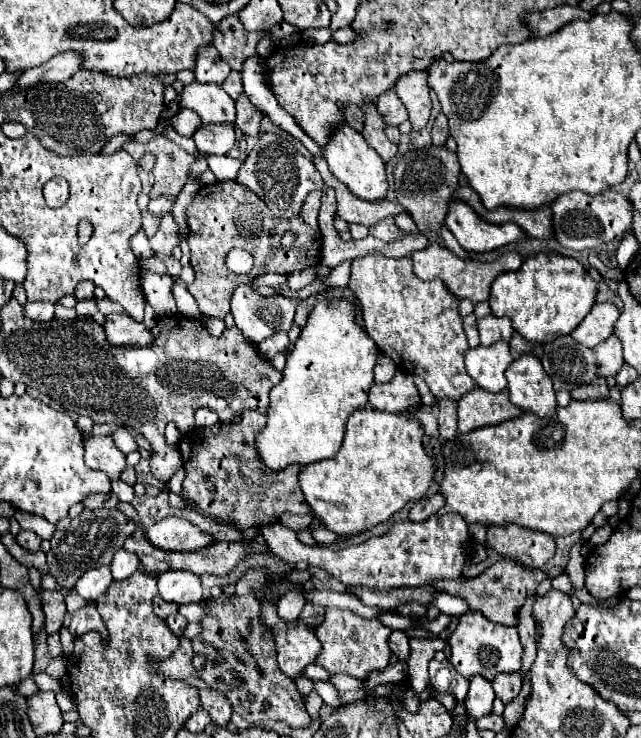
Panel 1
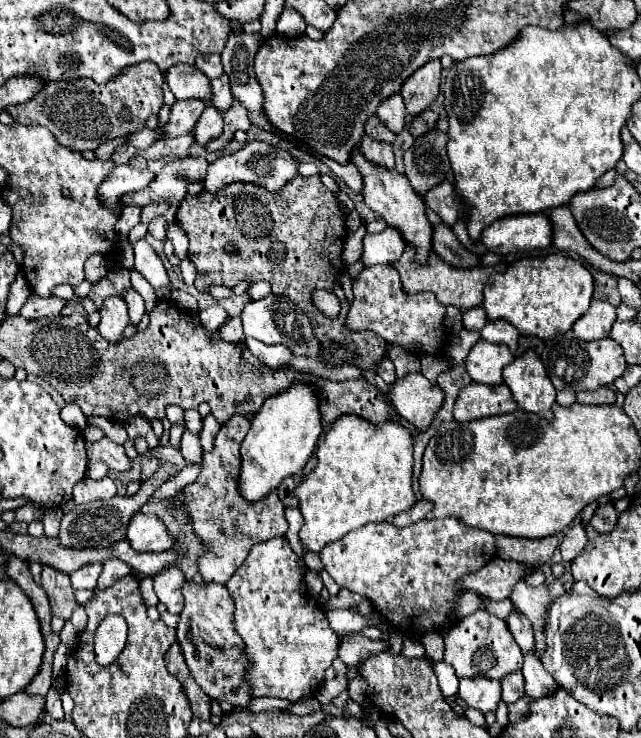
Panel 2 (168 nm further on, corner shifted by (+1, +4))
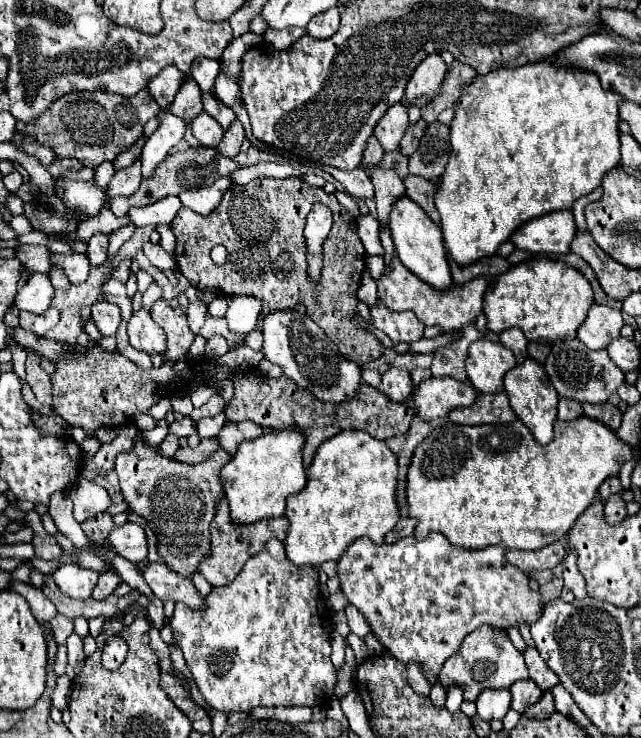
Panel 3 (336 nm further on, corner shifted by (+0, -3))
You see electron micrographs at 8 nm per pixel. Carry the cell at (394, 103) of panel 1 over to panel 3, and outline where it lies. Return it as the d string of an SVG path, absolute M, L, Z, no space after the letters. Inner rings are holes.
M399 101L393 107L389 107L389 111L381 117L381 121L377 123L373 133L379 139L379 143L385 147L385 151L393 151L399 147L399 141L407 129L407 125L409 125L407 105L405 105L405 101Z

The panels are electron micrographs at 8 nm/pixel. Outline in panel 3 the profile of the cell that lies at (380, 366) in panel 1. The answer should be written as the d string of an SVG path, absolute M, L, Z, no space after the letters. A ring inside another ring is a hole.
M389 369L383 373L379 389L393 401L405 401L413 393L413 383L409 371L405 369Z

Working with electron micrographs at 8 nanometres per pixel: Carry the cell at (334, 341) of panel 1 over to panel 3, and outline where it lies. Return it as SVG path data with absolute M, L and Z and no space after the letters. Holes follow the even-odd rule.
M299 427L267 431L253 441L243 441L235 457L221 469L223 491L235 523L255 523L265 517L283 517L289 493L299 493L307 483L303 467L305 435Z

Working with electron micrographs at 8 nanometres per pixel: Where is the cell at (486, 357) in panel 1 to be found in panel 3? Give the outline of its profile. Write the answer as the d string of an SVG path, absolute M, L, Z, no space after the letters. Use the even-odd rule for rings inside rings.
M483 337L469 347L465 367L469 381L477 387L477 391L501 393L503 377L515 367L515 357L507 347L497 343L497 339Z

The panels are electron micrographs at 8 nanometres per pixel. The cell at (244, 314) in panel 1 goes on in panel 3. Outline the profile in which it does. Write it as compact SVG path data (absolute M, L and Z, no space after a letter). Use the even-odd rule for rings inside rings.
M305 307L285 309L267 313L263 319L263 357L275 365L281 365L285 375L291 377L299 387L309 389L321 401L343 401L347 395L355 395L361 383L361 369L347 361L335 347L333 341L311 321Z

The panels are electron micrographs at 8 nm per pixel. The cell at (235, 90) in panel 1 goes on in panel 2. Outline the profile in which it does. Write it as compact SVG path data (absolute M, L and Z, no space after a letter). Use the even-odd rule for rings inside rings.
M222 74L220 78L216 80L210 80L212 84L212 100L210 104L220 110L220 112L226 112L230 106L232 106L232 92L230 92L230 84L228 84L228 76Z

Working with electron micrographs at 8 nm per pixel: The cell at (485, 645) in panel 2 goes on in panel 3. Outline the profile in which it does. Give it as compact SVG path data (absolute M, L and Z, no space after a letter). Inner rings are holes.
M481 625L477 631L469 633L457 655L451 655L439 673L443 687L459 685L463 689L465 701L475 701L477 695L487 687L509 689L519 679L529 679L523 655L513 647L503 629L493 629L489 625Z

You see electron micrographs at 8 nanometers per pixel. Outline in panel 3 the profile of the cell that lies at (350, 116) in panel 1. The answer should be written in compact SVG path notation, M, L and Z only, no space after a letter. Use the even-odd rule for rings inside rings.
M375 135L369 137L369 143L367 143L367 149L363 153L363 161L361 161L361 167L369 165L369 163L379 163L385 155L385 149L381 147L381 143L375 139Z

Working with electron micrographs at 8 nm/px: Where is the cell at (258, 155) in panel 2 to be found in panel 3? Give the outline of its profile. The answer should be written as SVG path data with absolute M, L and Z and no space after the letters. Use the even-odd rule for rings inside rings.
M229 175L219 177L213 185L195 189L195 191L183 191L179 195L181 203L189 209L193 209L199 215L209 215L213 209L217 209L223 193L233 185L233 179Z

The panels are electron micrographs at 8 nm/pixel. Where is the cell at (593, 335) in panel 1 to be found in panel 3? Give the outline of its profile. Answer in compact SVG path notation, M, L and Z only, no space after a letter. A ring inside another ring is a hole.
M593 305L587 313L587 319L577 331L577 339L589 349L605 349L623 327L621 311L607 305Z

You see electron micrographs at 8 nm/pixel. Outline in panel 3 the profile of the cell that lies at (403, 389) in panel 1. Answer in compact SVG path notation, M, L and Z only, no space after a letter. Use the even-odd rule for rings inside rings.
M431 377L419 383L411 395L415 415L421 421L433 421L445 417L451 409L467 407L473 403L475 391L469 383L461 383L449 377Z

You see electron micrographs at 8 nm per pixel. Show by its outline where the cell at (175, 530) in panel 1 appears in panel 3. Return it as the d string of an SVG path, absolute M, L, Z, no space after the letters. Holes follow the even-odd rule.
M129 521L113 529L109 535L109 543L121 557L125 557L131 563L139 563L147 559L147 535L143 527L137 523Z

